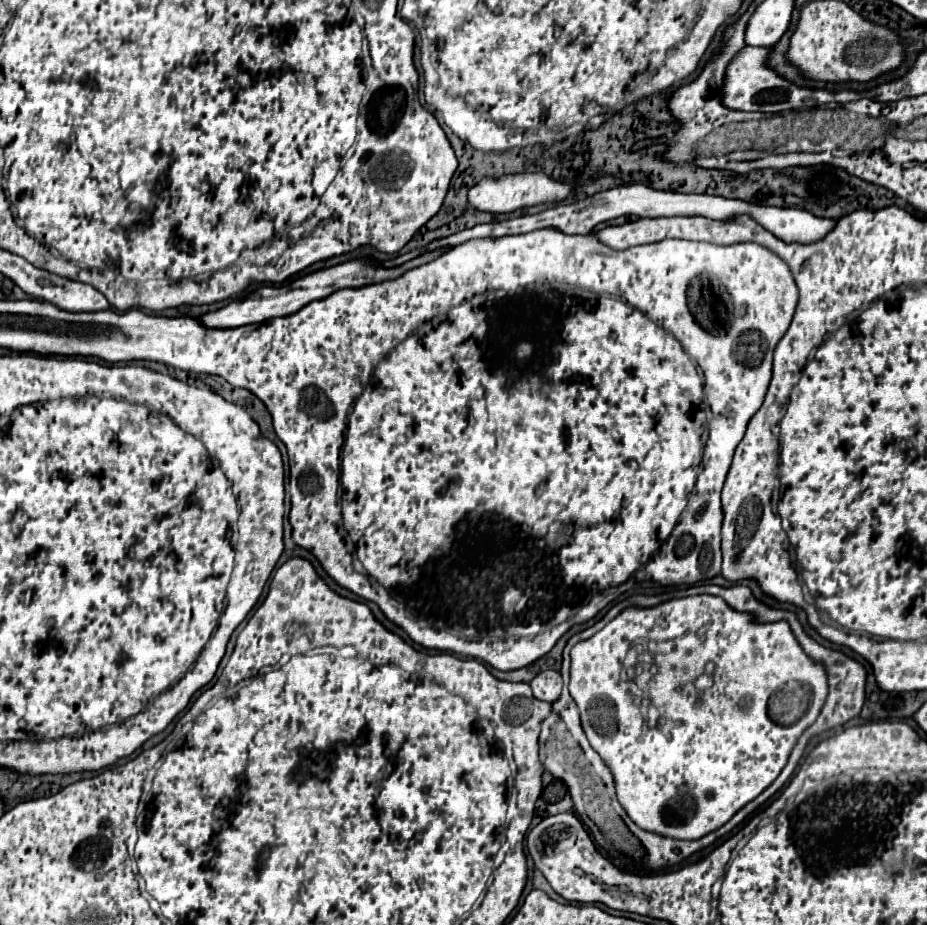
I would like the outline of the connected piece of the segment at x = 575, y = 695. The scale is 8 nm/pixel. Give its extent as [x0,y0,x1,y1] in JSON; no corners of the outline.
[568,594,828,840]

